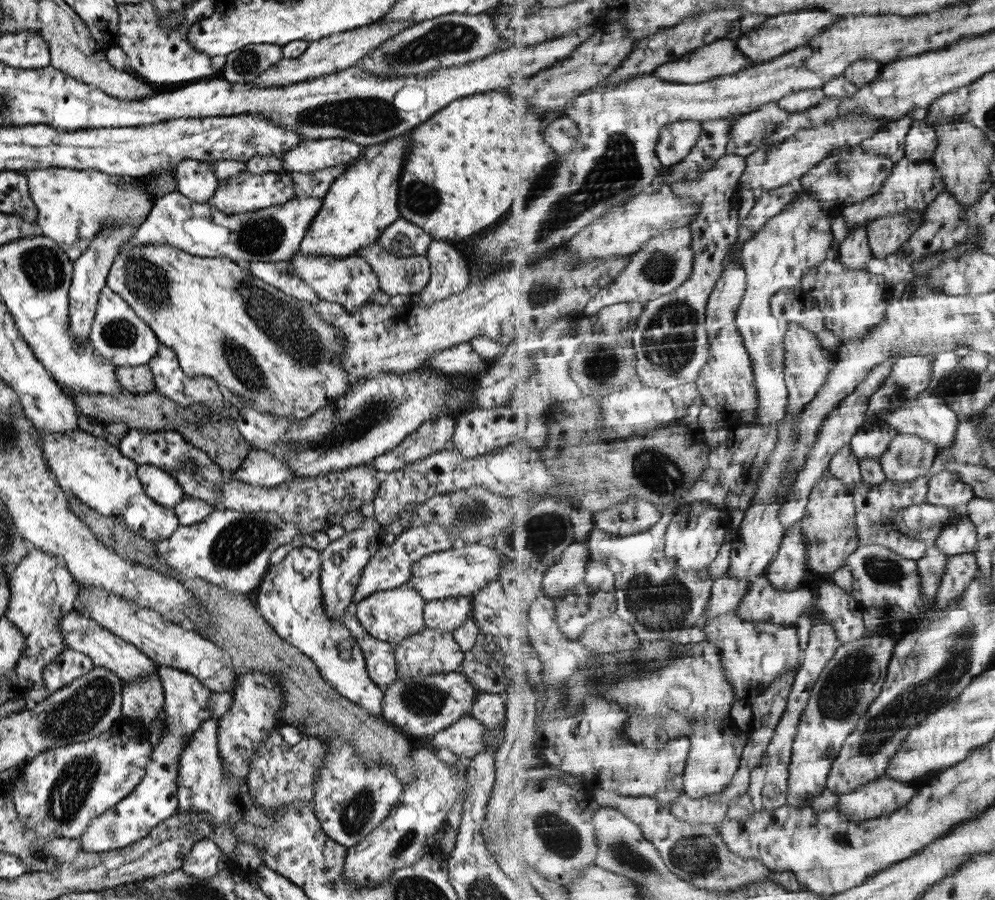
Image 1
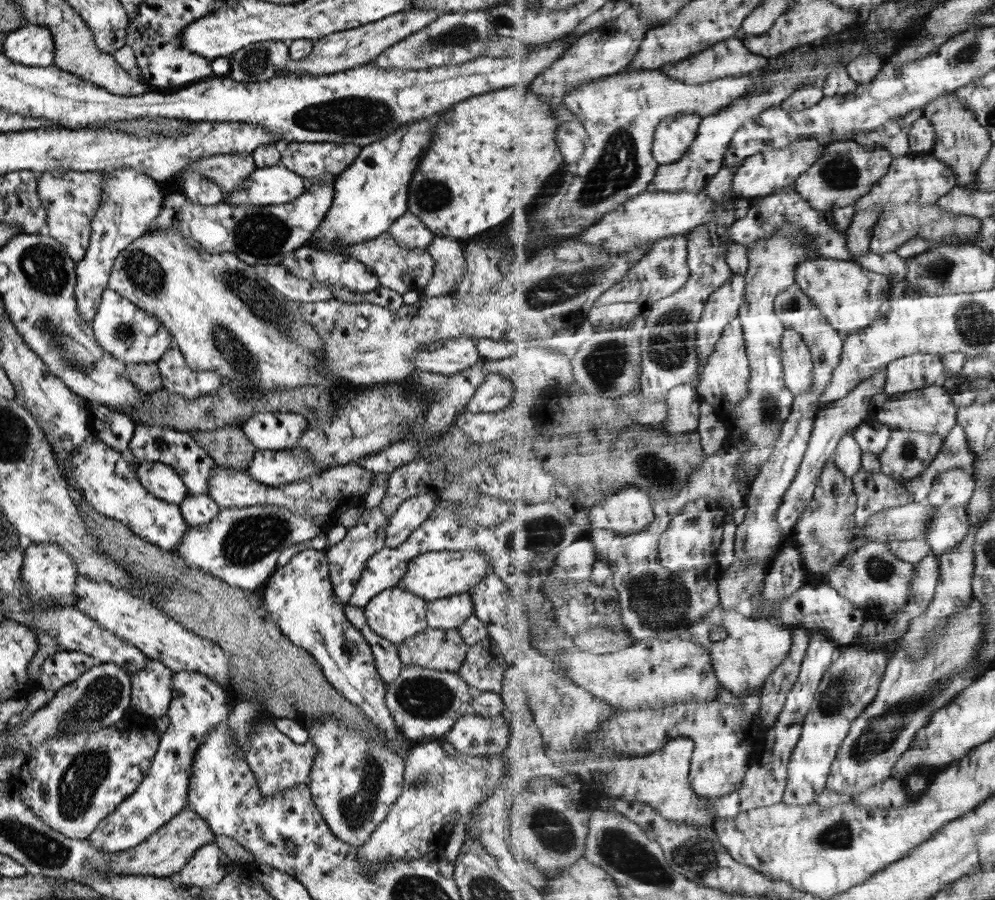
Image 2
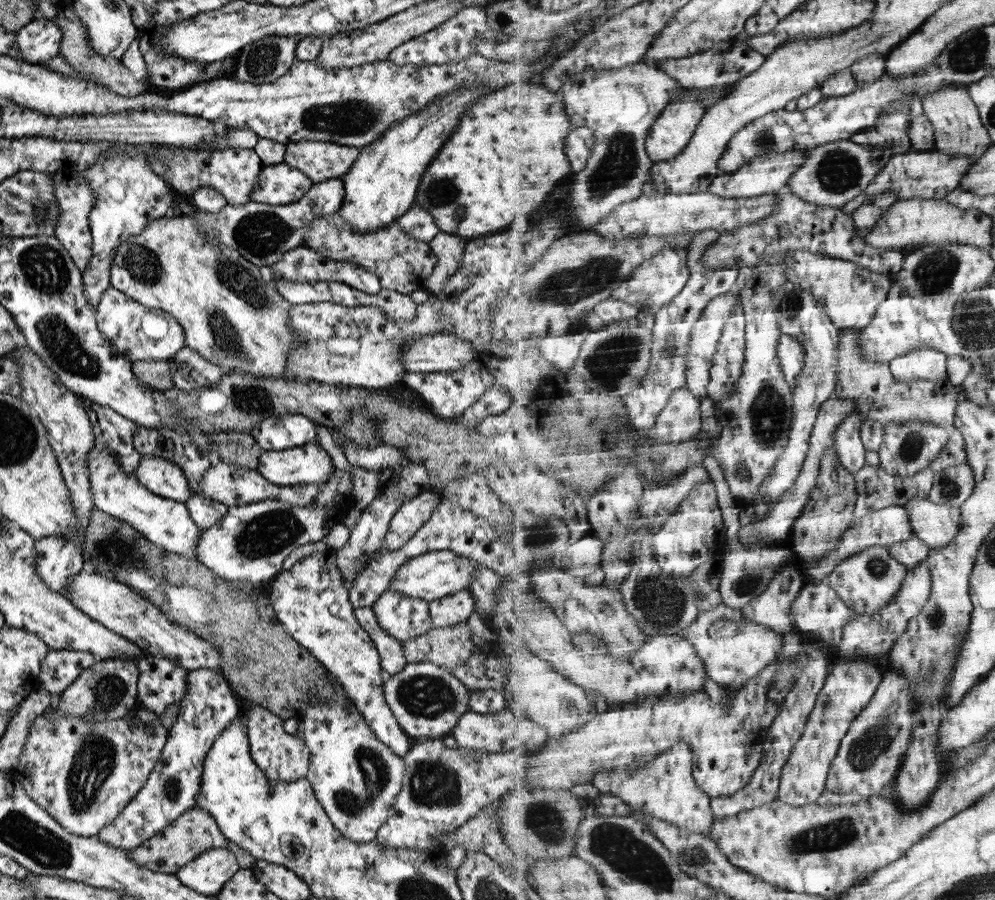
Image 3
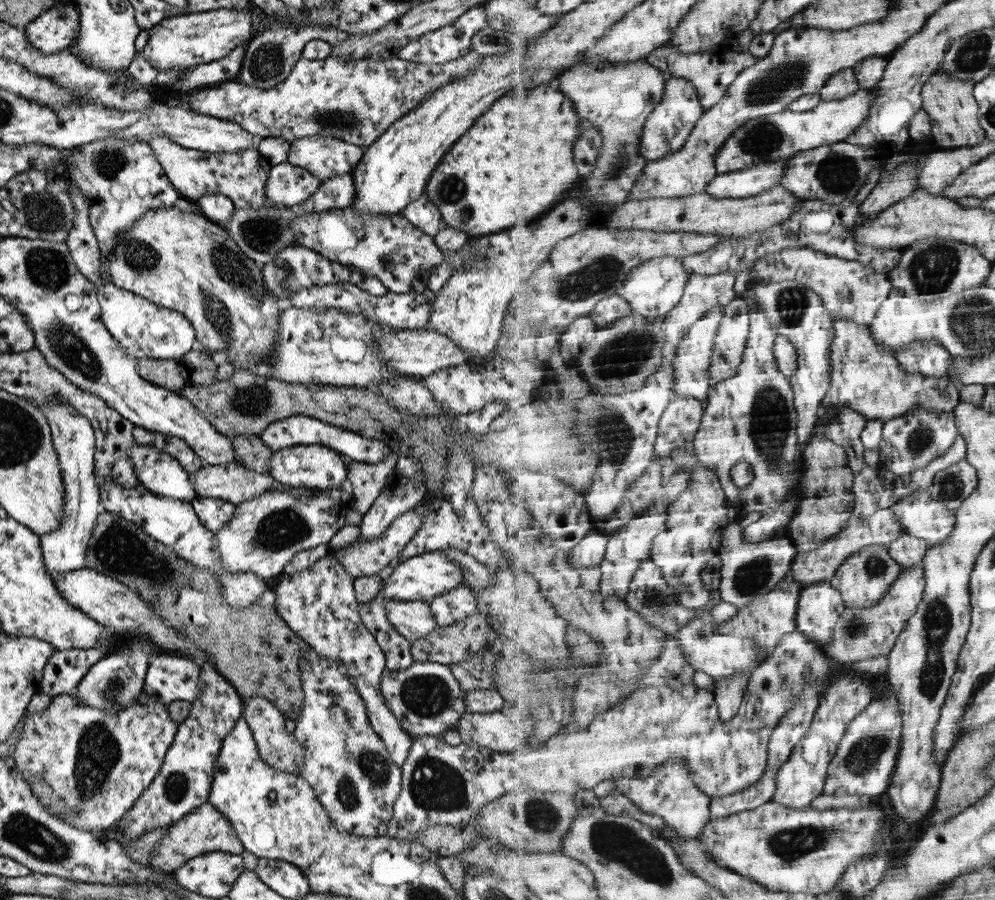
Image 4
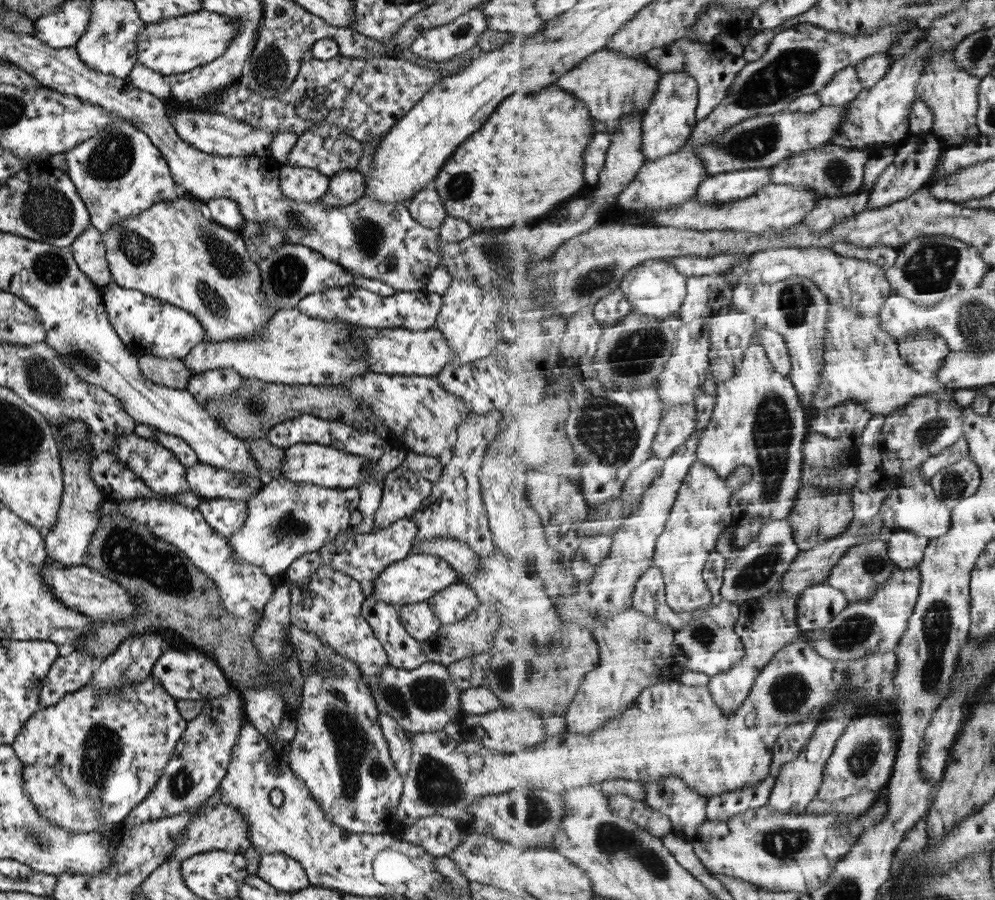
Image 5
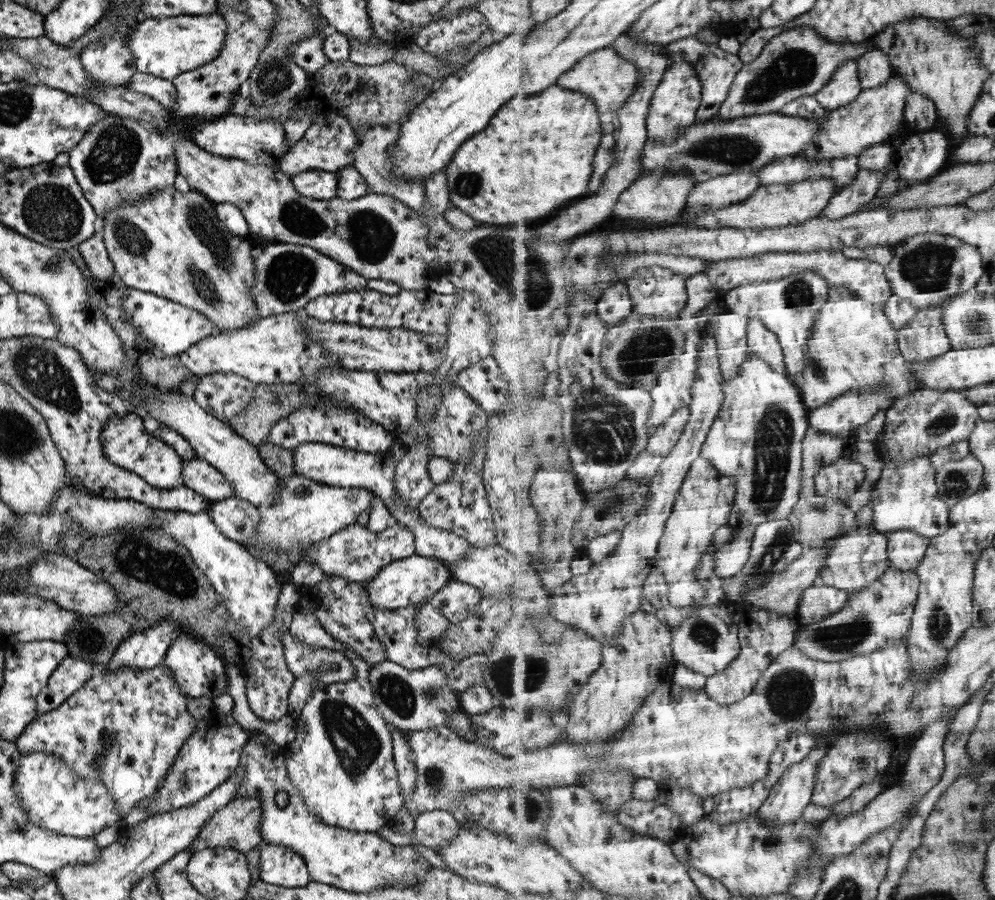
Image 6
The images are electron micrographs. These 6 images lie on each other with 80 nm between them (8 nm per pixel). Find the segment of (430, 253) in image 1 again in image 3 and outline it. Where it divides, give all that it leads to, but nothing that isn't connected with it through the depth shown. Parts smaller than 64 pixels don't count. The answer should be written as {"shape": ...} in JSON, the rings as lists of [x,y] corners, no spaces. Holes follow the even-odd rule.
{"shape":[[[439,231],[428,243],[429,249],[433,250],[437,262],[423,284],[429,294],[440,292],[443,284],[449,277],[453,277],[462,265],[462,253],[466,240]]]}

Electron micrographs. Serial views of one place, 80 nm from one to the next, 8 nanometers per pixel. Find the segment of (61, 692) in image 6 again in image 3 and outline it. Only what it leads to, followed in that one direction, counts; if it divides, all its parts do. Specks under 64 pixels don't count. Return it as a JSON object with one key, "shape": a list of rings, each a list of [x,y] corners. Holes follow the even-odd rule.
{"shape":[[[50,650],[41,660],[38,679],[43,690],[56,697],[83,670],[95,663],[93,655],[73,650]]]}

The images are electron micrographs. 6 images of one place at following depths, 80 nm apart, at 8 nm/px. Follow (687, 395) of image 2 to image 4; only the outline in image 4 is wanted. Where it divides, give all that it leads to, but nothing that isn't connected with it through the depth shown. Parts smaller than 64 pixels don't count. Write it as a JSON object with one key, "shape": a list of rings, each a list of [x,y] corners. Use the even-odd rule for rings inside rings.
{"shape":[[[674,397],[659,423],[655,456],[666,457],[675,448],[693,441],[701,428],[705,411],[701,400]]]}

